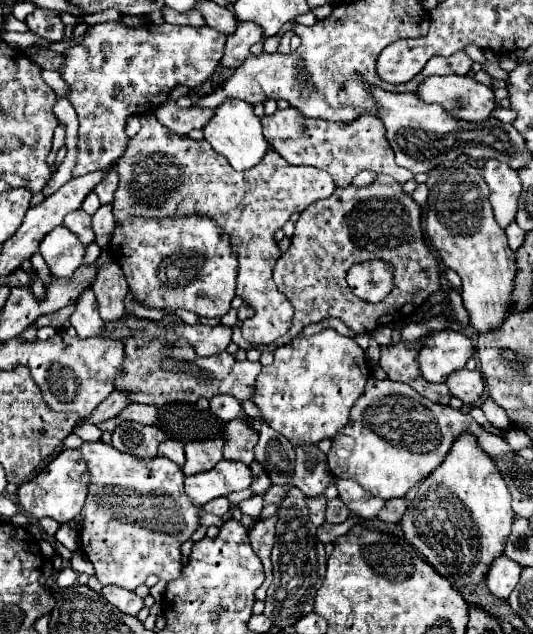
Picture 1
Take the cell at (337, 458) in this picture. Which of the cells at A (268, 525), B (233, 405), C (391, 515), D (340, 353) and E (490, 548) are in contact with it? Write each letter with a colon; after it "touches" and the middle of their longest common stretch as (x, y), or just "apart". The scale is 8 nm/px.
A: apart
B: apart
C: touches (394, 497)
D: touches (351, 407)
E: touches (451, 448)

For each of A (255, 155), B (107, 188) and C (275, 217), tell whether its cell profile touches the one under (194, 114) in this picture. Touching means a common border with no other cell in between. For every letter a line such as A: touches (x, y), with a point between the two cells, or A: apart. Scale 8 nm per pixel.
A: touches (210, 118)
B: apart
C: touches (171, 131)

